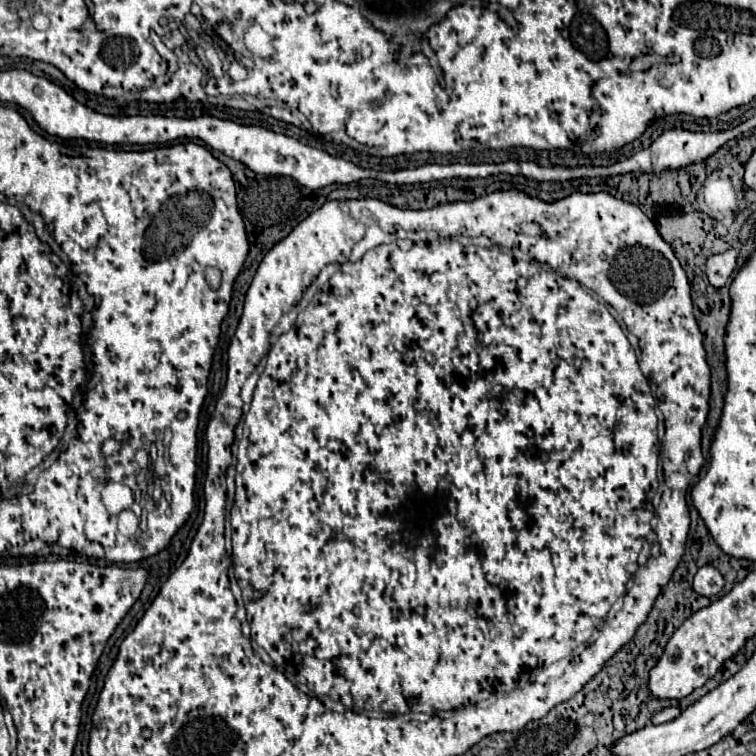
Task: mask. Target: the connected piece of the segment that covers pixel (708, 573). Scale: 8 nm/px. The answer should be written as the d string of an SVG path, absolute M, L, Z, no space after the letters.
M705 565L701 567L697 573L695 573L695 579L693 579L693 589L699 593L699 595L705 595L705 597L713 597L713 595L719 595L723 591L723 575L719 573L719 569L715 569L713 565Z

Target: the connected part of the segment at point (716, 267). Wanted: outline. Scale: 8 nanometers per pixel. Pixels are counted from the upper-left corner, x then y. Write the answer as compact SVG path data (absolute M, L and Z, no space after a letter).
M735 249L729 251L729 257L721 257L721 255L713 255L707 259L707 277L709 277L709 283L715 287L715 289L721 289L727 279L731 277L733 269L735 269Z

